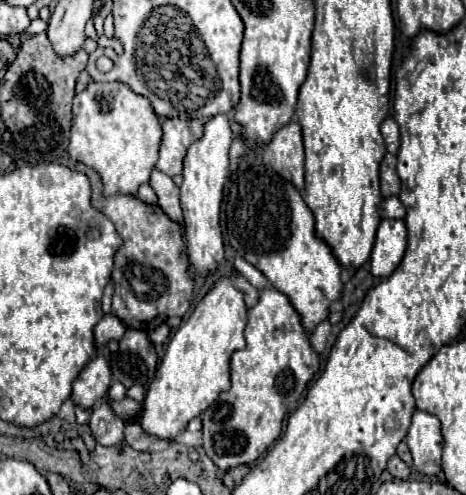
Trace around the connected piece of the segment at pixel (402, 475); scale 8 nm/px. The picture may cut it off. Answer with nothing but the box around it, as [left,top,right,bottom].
[388,455,410,479]

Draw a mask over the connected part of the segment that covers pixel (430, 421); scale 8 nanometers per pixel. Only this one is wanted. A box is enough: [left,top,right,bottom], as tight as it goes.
[406,409,442,475]

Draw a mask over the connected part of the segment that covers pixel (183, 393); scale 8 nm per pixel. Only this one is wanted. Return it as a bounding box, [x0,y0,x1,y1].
[140,279,246,441]

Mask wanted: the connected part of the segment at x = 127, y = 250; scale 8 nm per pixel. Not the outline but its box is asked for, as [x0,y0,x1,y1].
[76,163,194,331]

